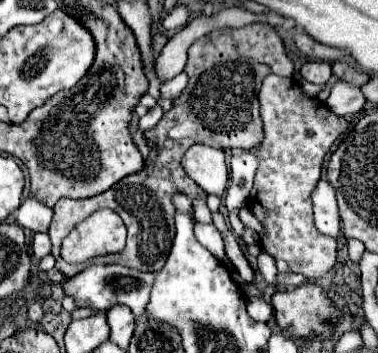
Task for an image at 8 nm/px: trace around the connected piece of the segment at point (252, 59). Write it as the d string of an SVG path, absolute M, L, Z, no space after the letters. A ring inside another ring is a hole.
M253 22L247 24L243 28L221 28L211 32L209 36L203 36L201 40L197 40L191 48L189 48L189 60L185 66L187 74L189 74L189 86L187 90L173 102L173 108L169 112L163 114L163 118L159 120L159 124L153 128L155 134L155 146L157 146L157 154L155 158L147 158L145 166L141 168L141 172L135 172L131 176L125 176L123 180L119 180L113 188L109 188L107 192L93 196L93 198L85 198L85 200L71 200L71 198L61 198L55 206L53 206L53 222L49 226L49 236L53 242L53 250L51 254L57 260L57 270L63 276L73 276L73 264L67 264L61 254L61 240L79 224L79 220L83 220L85 216L97 212L99 208L111 208L115 210L125 226L127 226L127 246L123 252L119 254L105 254L105 256L97 256L89 262L93 264L121 264L127 268L135 268L139 272L157 272L169 254L169 248L173 244L173 218L177 214L177 208L173 204L173 196L177 192L189 196L191 200L201 198L203 202L207 200L207 194L185 174L185 170L181 168L181 156L185 154L185 150L193 144L209 144L213 148L221 148L221 150L233 150L233 148L253 148L263 140L263 124L261 124L261 116L259 116L259 88L261 82L267 74L283 74L283 76L291 76L293 74L293 62L289 60L285 46L279 38L279 34L275 32L273 26L265 24L265 22Z

